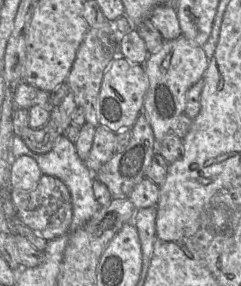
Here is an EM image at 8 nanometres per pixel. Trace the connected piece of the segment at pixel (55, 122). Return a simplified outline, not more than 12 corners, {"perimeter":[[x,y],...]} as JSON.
{"perimeter":[[59,106],[41,129],[25,128],[20,138],[36,154],[52,150],[64,135]]}

